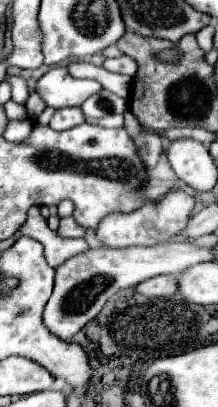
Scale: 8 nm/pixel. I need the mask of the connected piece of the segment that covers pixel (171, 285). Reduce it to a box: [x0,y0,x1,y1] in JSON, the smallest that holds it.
[135,275,177,297]

